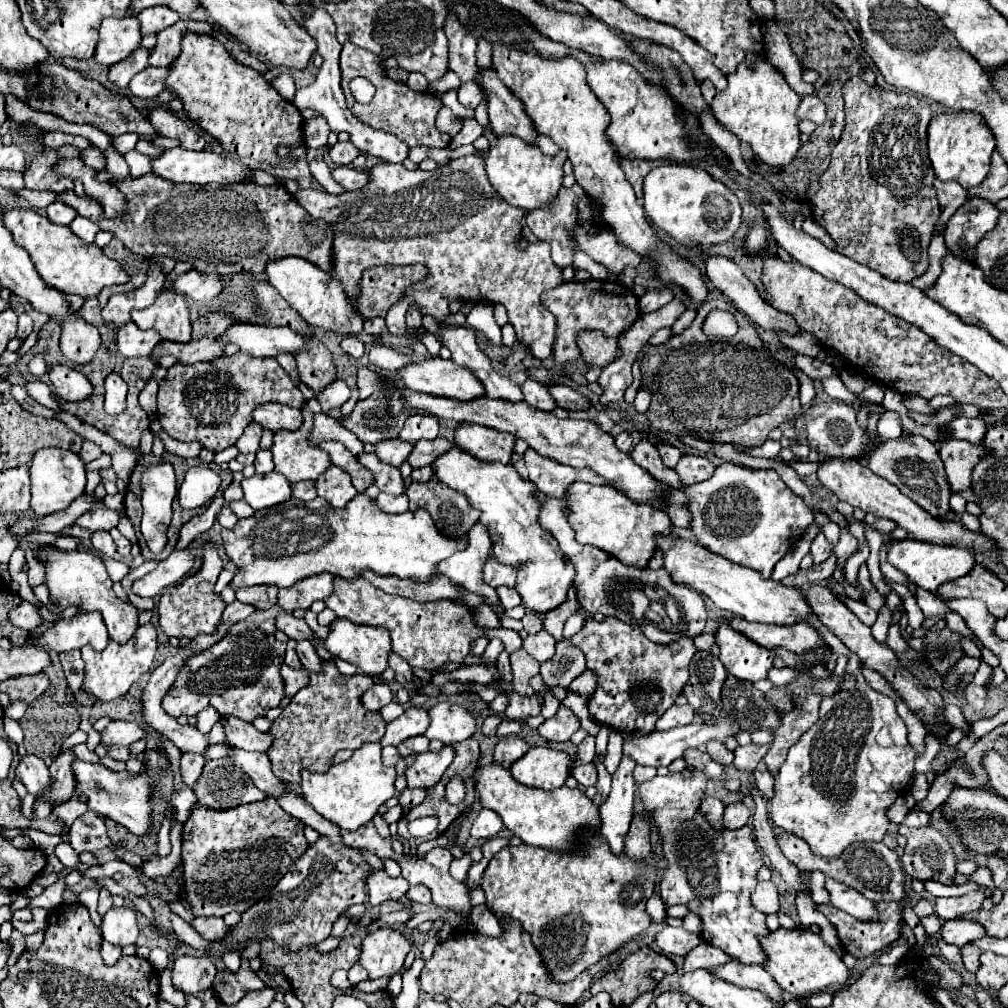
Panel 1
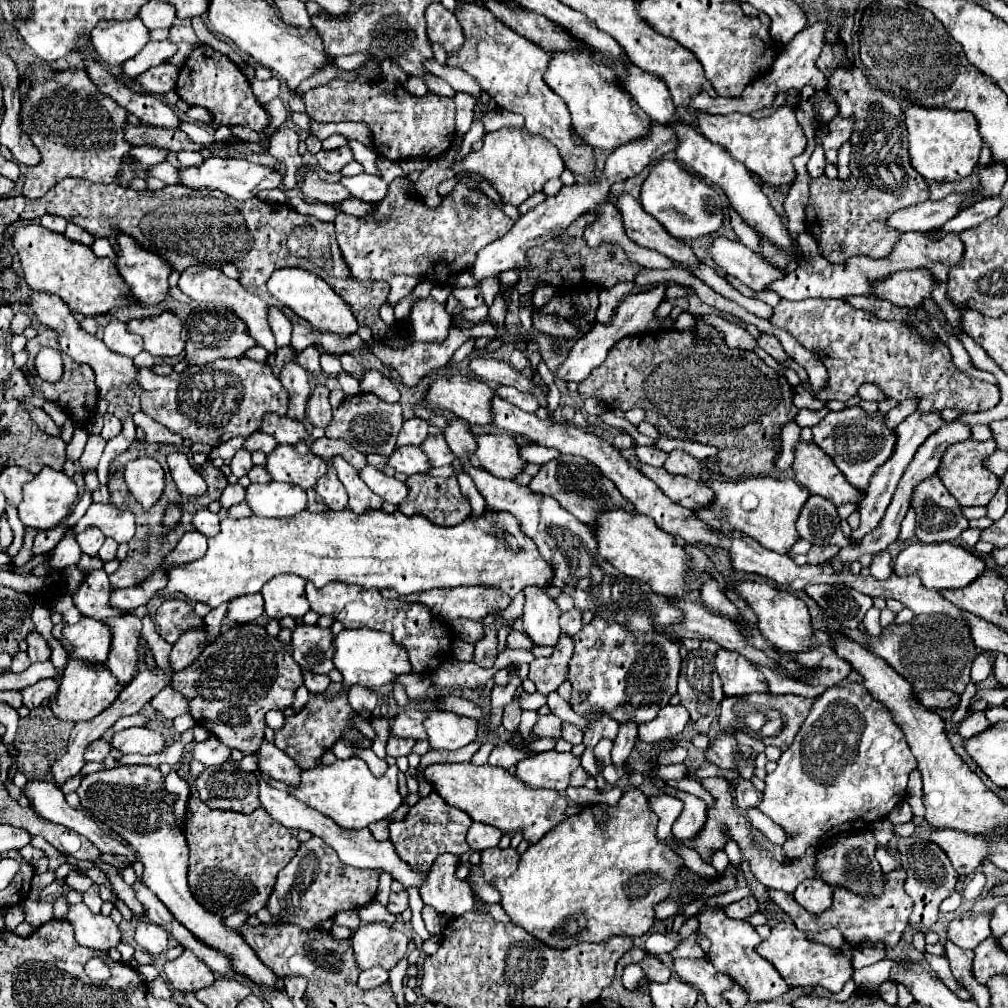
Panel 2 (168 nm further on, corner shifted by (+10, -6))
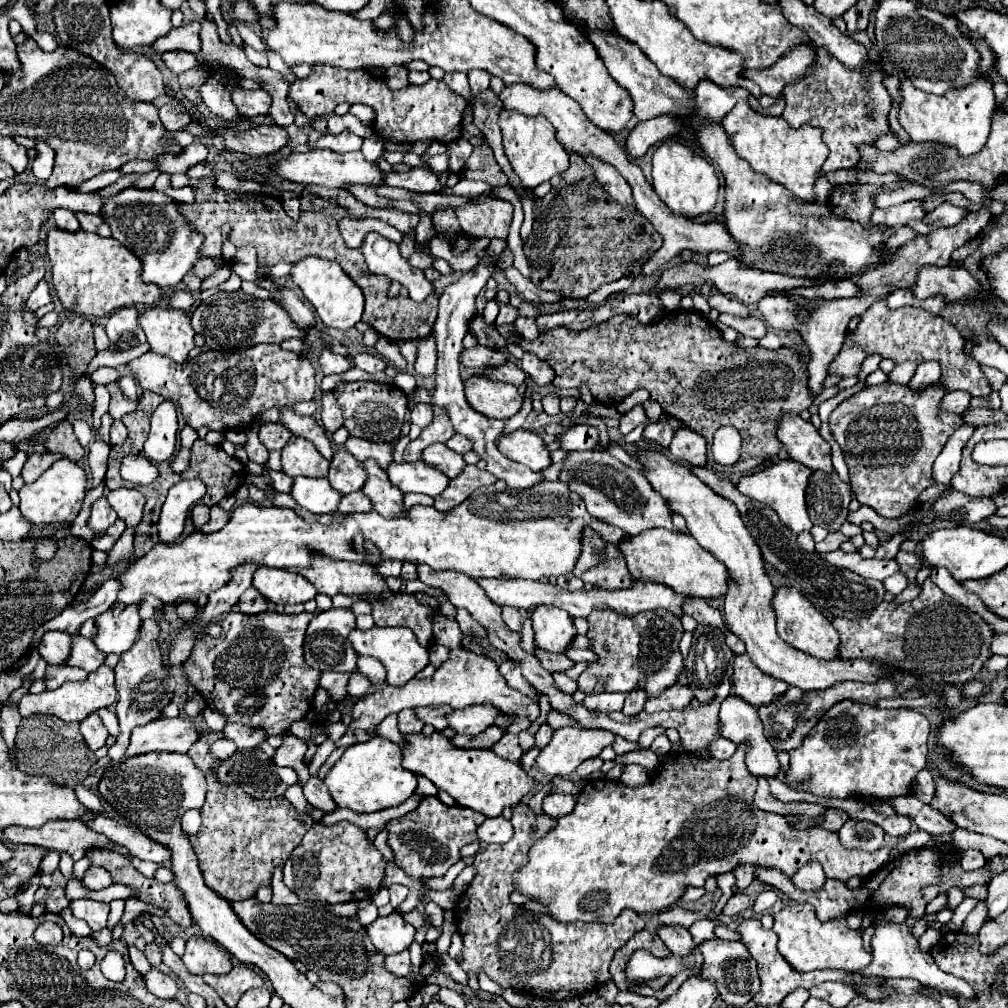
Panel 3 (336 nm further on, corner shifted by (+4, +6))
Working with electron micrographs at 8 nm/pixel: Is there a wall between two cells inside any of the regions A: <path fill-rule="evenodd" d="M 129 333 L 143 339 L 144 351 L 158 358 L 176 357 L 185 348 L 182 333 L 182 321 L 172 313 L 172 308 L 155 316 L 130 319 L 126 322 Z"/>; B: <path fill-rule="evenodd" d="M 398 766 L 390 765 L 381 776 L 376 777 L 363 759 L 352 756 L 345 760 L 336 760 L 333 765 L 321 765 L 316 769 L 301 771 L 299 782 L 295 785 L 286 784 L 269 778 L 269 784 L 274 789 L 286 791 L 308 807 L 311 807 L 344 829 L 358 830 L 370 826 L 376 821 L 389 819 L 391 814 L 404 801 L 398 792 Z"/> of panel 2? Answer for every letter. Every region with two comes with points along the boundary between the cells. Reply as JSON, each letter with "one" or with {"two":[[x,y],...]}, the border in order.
{"A":"one","B":"one"}

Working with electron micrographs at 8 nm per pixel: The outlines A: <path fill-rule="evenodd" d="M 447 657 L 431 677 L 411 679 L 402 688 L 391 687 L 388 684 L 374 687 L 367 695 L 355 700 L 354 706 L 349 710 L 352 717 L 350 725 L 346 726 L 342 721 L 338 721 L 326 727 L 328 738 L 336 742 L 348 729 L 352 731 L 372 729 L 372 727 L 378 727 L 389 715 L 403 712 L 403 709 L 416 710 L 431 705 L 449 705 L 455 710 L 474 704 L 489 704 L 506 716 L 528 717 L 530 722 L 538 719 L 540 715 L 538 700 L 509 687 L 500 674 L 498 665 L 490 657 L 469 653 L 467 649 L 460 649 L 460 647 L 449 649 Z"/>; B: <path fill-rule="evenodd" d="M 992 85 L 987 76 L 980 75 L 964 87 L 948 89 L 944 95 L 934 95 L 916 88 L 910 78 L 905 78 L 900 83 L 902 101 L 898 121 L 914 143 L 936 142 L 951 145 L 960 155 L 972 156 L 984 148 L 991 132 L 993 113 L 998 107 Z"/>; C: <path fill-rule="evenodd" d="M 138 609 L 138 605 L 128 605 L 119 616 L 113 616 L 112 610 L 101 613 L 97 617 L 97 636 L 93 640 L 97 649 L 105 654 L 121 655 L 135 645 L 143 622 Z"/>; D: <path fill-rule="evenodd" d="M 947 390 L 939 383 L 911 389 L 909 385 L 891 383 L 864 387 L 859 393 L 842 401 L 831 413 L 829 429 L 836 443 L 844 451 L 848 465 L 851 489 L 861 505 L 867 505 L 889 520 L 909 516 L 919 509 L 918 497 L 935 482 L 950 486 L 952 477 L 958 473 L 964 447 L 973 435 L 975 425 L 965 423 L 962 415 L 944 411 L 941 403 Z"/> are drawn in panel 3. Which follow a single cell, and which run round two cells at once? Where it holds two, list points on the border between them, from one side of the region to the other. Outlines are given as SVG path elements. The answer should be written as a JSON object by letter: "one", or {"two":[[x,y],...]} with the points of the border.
{"A":"one","B":"one","C":"one","D":{"two":[[964,421],[947,439],[932,463],[932,475],[937,481]]}}

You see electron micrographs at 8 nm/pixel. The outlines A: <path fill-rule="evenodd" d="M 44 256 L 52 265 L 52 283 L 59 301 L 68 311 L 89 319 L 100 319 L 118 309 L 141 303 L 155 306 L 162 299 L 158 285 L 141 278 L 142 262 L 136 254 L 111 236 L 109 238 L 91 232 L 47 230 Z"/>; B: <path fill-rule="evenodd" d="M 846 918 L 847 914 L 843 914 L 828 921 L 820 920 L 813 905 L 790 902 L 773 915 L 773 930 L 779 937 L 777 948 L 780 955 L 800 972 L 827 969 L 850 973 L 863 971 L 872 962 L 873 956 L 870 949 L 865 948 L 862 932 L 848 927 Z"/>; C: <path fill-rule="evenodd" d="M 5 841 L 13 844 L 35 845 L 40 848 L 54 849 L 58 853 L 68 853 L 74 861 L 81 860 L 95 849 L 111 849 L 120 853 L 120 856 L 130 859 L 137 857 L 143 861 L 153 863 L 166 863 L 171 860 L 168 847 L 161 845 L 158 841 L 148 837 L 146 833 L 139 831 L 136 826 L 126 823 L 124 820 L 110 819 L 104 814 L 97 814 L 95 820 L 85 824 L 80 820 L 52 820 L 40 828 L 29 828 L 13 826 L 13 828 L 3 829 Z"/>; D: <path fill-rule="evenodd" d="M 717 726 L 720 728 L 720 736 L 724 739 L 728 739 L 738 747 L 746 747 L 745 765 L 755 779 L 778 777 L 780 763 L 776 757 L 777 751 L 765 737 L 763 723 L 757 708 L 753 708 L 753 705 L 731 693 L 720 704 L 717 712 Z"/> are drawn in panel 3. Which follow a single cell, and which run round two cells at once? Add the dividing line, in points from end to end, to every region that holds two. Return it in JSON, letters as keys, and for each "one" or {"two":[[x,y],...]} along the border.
{"A":"one","B":"one","C":{"two":[[88,823],[93,829],[101,832],[115,843],[120,844],[132,856]]},"D":"one"}

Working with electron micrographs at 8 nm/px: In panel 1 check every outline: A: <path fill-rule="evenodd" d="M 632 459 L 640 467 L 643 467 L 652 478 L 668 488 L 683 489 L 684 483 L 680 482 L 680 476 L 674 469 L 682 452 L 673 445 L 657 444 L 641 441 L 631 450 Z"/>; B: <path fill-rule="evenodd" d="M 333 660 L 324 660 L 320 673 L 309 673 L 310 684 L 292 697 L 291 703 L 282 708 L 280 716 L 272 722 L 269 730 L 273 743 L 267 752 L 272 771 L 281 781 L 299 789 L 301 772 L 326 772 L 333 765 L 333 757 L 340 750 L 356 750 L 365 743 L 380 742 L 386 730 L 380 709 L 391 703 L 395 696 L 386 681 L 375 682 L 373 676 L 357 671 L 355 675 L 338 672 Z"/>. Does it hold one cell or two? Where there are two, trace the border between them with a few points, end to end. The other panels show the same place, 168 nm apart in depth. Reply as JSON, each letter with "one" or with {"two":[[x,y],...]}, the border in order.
{"A":{"two":[[655,445],[661,461],[673,468]]},"B":{"two":[[374,681],[360,697],[360,701],[365,708],[378,712]]}}

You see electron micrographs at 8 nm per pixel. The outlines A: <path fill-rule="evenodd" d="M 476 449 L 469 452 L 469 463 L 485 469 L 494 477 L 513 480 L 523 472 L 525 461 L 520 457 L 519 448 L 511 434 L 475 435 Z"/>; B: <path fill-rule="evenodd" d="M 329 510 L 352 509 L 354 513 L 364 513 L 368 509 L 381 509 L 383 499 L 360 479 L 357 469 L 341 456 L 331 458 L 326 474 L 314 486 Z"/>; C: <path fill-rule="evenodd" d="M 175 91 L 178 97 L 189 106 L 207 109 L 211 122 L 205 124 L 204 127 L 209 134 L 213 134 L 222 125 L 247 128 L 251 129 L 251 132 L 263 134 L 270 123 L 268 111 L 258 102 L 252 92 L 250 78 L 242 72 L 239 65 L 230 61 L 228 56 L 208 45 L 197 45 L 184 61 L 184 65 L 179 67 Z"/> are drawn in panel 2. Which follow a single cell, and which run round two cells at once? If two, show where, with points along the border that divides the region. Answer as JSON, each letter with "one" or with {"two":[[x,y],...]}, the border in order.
{"A":"one","B":{"two":[[330,466],[334,469],[338,480],[346,491],[348,497],[347,507]]},"C":"one"}

